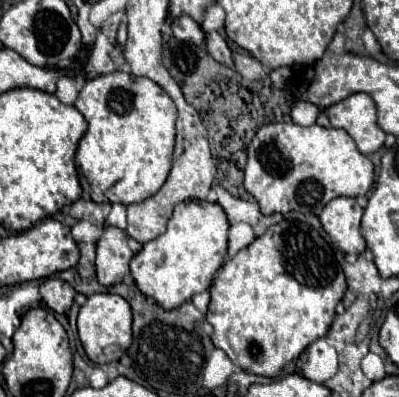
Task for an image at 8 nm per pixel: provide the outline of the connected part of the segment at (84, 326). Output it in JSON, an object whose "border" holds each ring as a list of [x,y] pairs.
{"border":[[[109,292],[89,296],[87,302],[81,306],[79,318],[77,318],[79,338],[81,338],[81,344],[83,344],[89,360],[93,364],[101,364],[101,366],[109,364],[113,360],[119,360],[125,354],[125,350],[131,346],[131,340],[133,340],[131,322],[133,322],[131,306],[123,296],[109,294]]]}

